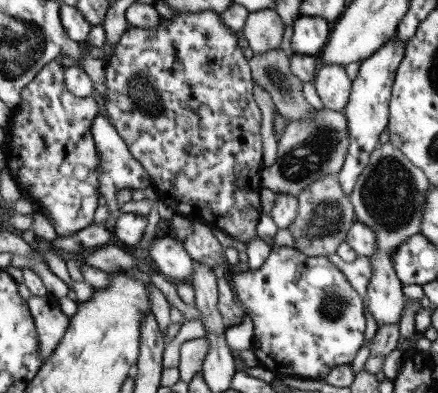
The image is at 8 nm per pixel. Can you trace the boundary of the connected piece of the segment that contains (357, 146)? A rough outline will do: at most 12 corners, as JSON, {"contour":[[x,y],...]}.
{"contour":[[405,43],[360,62],[342,111],[348,149],[337,173],[348,197],[389,116]]}

